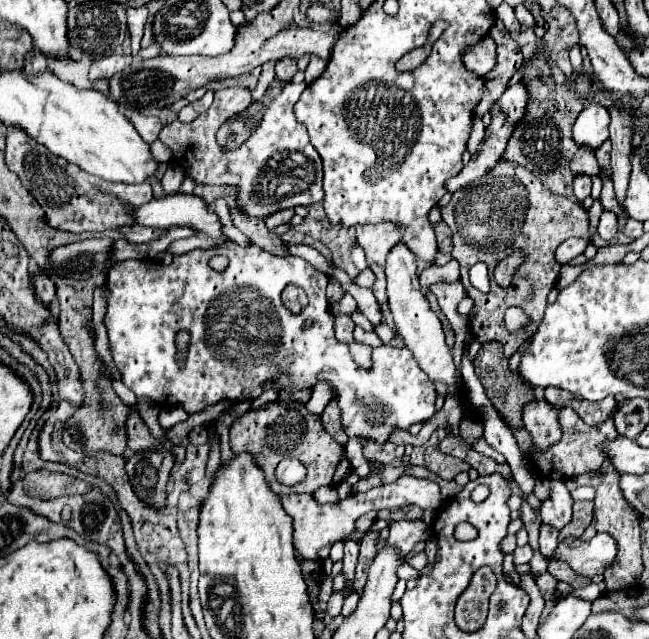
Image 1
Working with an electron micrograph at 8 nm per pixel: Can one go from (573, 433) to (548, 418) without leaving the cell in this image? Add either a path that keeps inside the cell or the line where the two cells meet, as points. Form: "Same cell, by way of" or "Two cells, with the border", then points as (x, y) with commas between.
Two cells, with the border (523, 426), (532, 435), (535, 446), (539, 450), (546, 450), (553, 444), (558, 443), (563, 435), (558, 419), (558, 409)

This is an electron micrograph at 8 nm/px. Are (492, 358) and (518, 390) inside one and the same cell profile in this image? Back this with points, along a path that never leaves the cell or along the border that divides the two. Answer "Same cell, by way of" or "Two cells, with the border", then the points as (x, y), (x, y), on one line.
Same cell, by way of (507, 373)

